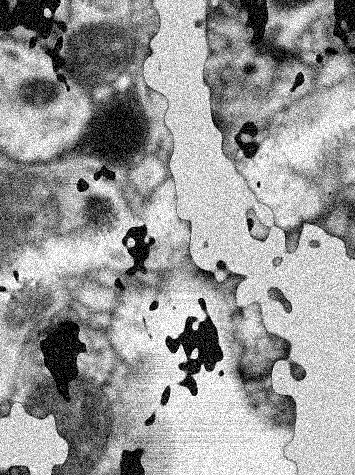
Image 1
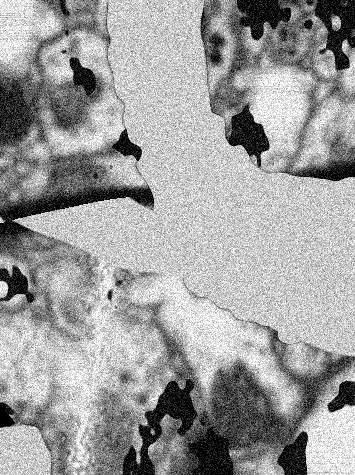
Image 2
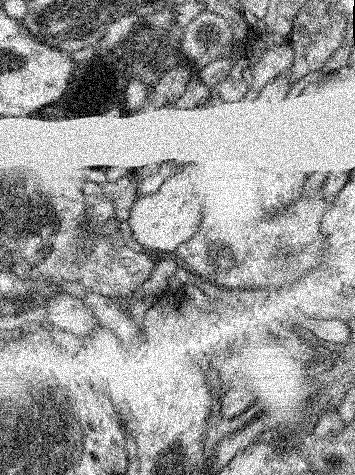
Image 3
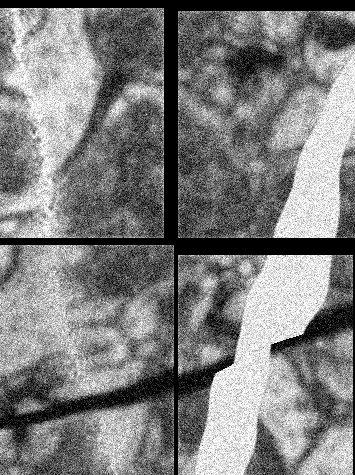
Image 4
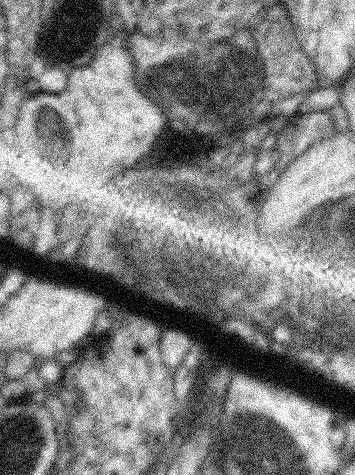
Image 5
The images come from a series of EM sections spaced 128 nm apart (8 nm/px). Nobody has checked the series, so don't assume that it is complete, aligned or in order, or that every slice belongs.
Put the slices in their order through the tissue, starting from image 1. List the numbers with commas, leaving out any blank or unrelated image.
1, 3, 2, 5, 4

